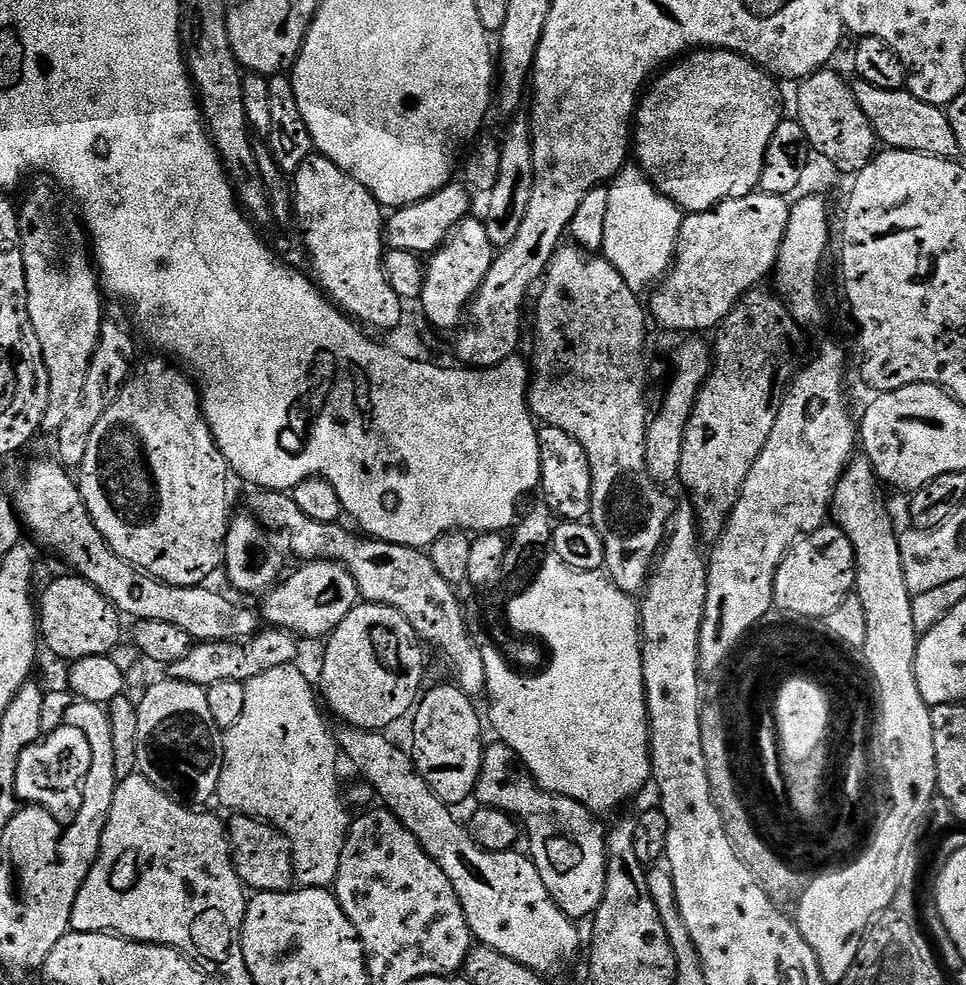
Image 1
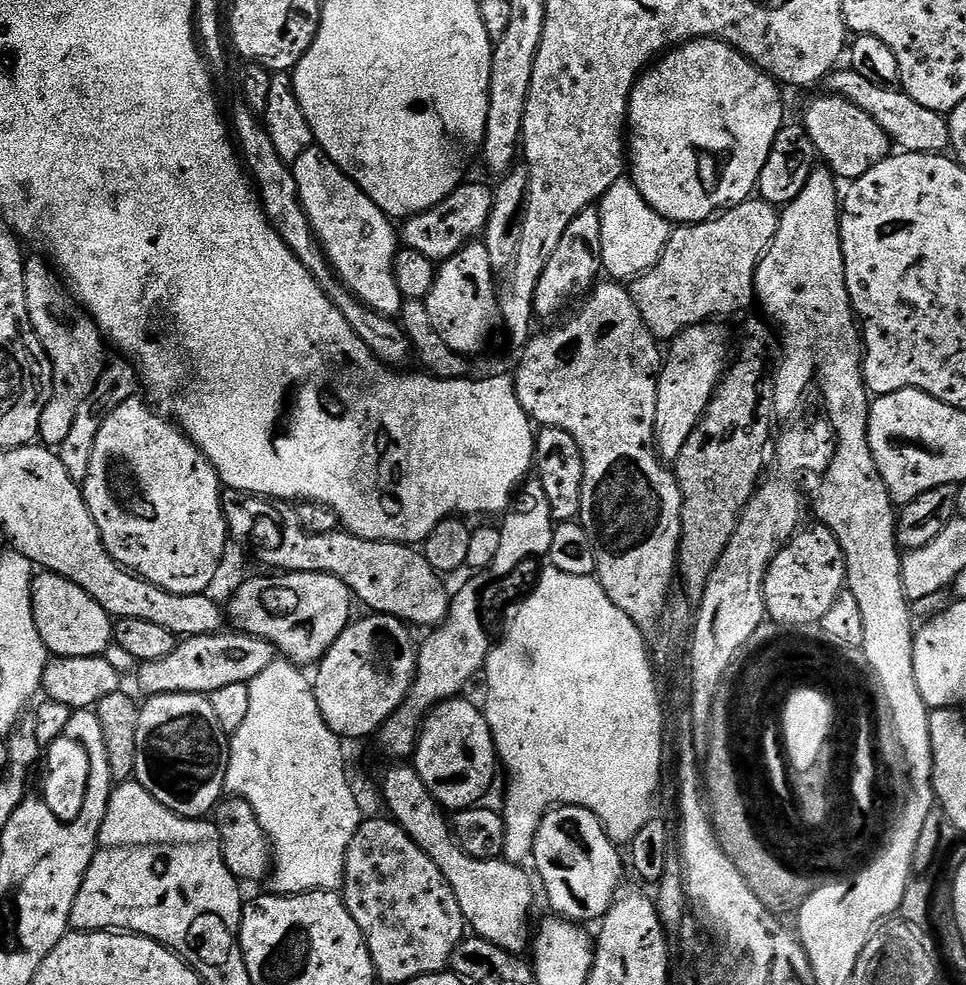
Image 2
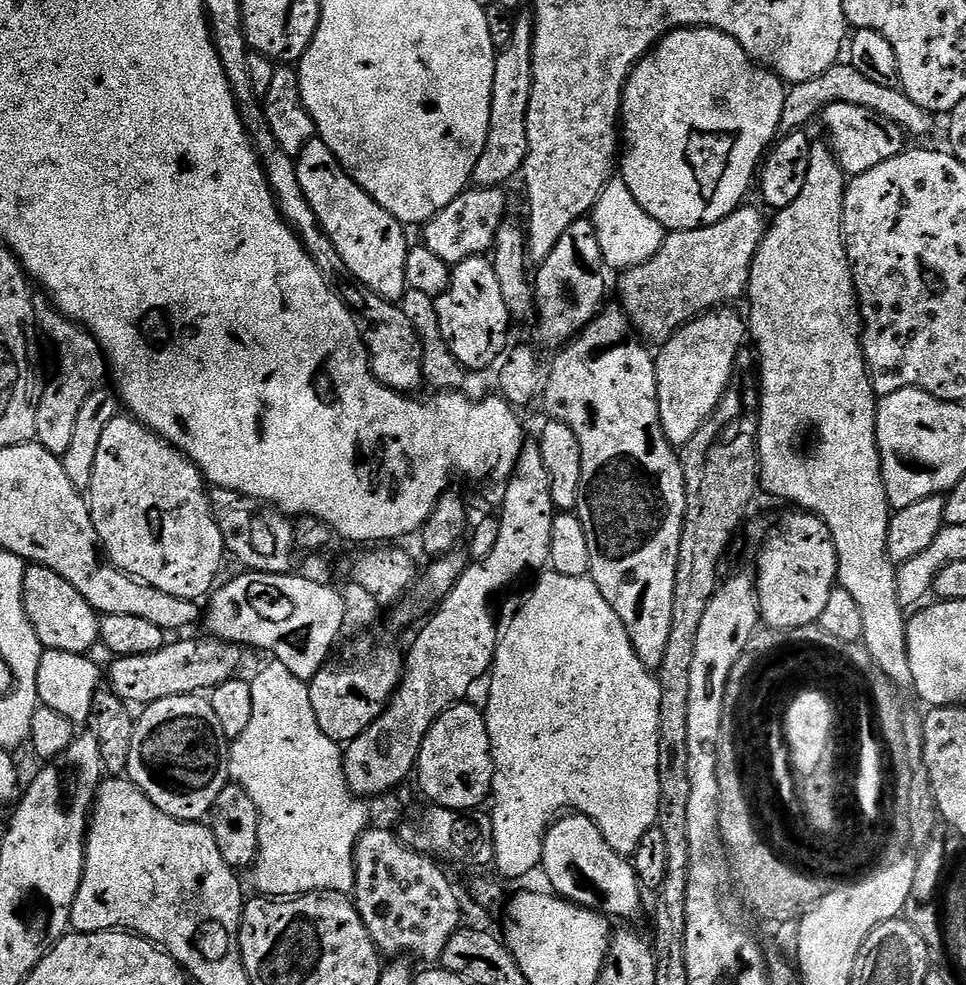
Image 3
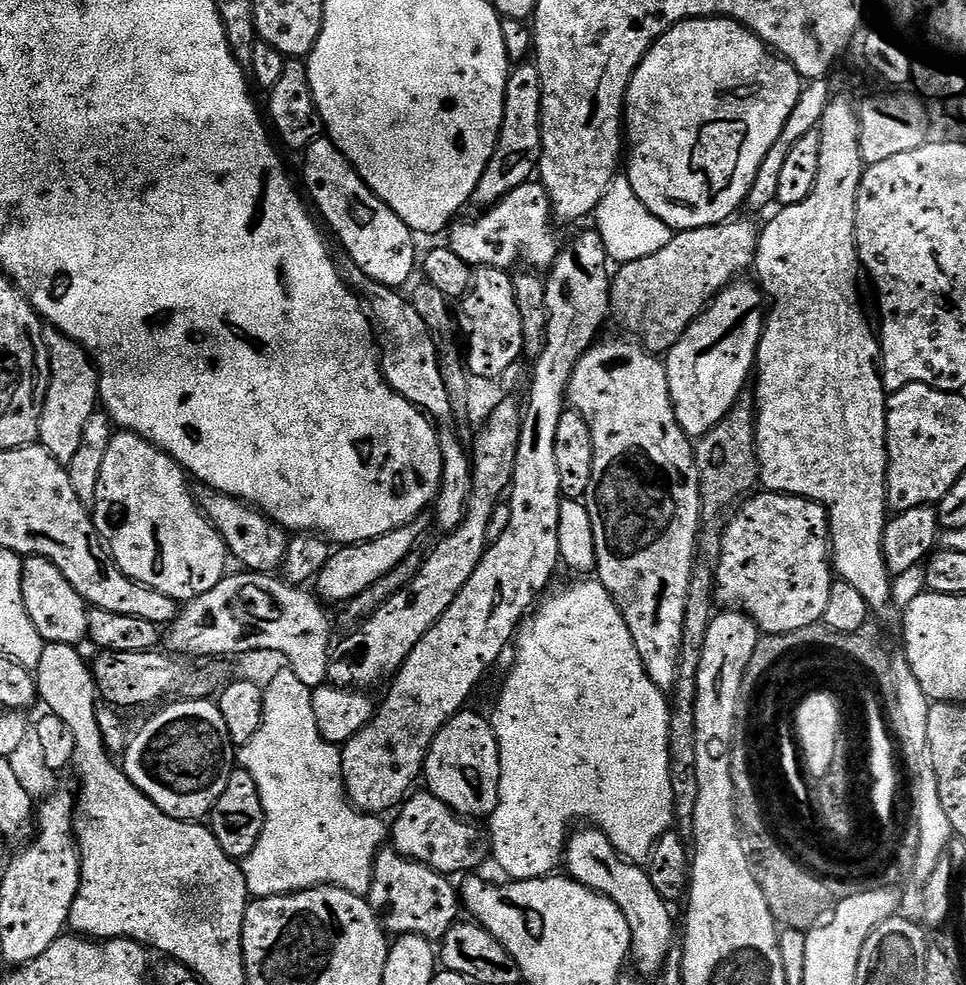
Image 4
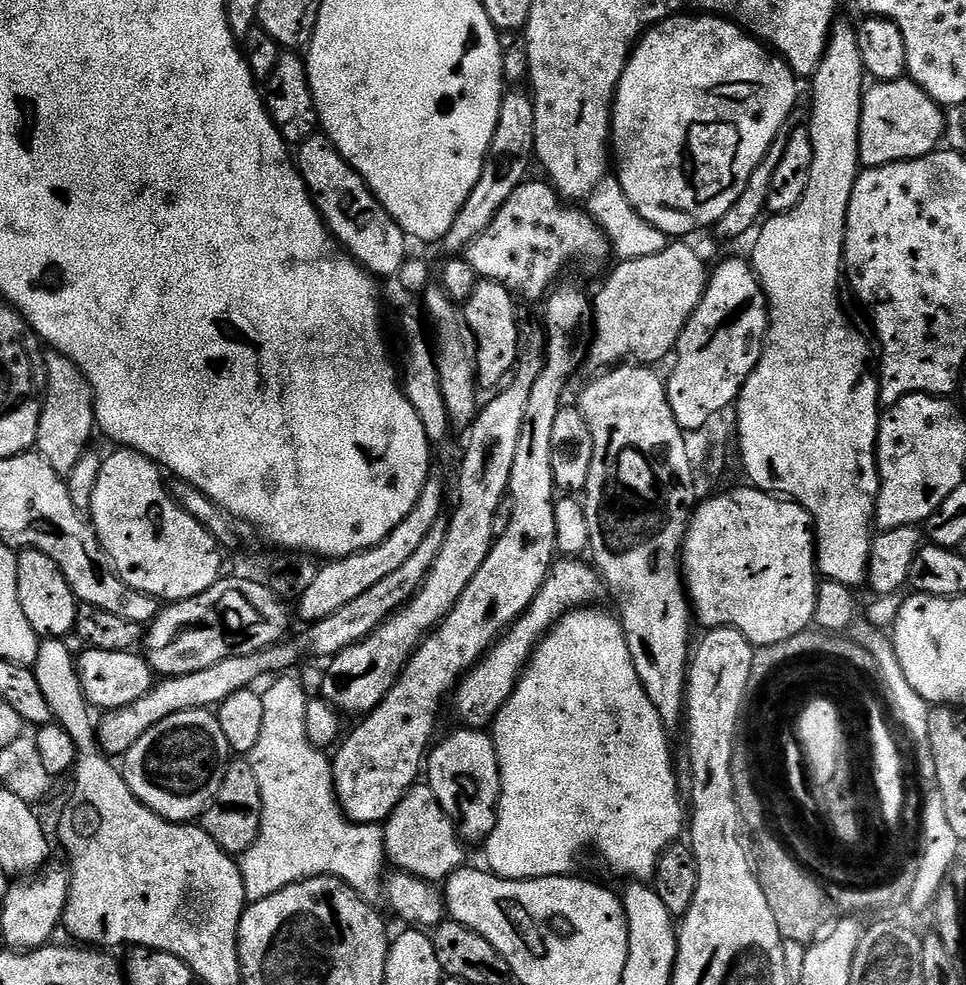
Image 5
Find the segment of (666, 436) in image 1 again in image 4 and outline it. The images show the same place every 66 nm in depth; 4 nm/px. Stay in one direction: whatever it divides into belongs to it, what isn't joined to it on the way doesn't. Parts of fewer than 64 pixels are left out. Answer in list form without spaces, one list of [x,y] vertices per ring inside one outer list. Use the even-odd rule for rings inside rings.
[[[759,287],[722,289],[716,299],[693,320],[692,325],[678,338],[673,348],[669,348],[663,361],[668,398],[672,403],[672,414],[680,431],[689,438],[705,436],[715,424],[741,399],[744,383],[749,383],[756,363],[756,351],[760,336],[764,333],[765,309],[762,307],[762,293]]]

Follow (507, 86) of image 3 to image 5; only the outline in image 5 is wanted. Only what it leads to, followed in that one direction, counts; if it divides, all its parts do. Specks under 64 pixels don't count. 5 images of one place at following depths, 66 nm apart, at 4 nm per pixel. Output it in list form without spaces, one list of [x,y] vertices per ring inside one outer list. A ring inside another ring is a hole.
[[[520,90],[509,91],[507,95],[505,95],[502,106],[500,107],[498,126],[494,130],[492,145],[482,166],[482,178],[478,178],[474,190],[470,190],[470,198],[466,198],[462,210],[458,210],[458,218],[454,218],[454,226],[450,226],[450,230],[444,235],[442,247],[448,251],[448,254],[463,253],[483,234],[486,230],[486,226],[490,226],[490,222],[494,222],[498,210],[502,210],[502,206],[506,206],[506,198],[510,198],[510,194],[514,194],[514,190],[518,190],[518,186],[525,183],[526,177],[529,175],[529,173],[527,174],[528,167],[534,164],[534,149],[536,146],[536,105],[533,97],[529,95],[527,91],[524,91],[525,93],[516,91]]]

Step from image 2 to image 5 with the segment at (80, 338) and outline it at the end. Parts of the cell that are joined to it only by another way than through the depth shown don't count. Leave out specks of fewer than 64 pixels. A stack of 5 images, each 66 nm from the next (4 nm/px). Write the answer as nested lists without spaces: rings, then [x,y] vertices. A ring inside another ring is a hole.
[[[55,350],[44,353],[44,365],[48,375],[48,390],[44,394],[44,405],[38,422],[38,438],[35,451],[54,470],[67,474],[78,466],[78,462],[89,451],[92,428],[97,427],[96,410],[92,399],[92,386],[84,377],[84,371],[70,358]]]

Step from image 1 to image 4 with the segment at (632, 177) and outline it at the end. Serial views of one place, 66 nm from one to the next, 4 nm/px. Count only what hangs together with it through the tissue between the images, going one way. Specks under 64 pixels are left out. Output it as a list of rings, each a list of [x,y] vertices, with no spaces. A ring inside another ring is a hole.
[[[624,178],[613,179],[608,192],[596,203],[595,220],[594,230],[602,238],[608,259],[617,265],[629,264],[638,258],[650,258],[650,254],[658,254],[658,250],[662,250],[662,246],[666,246],[666,242],[670,242],[674,235],[673,229],[667,228],[661,220],[654,218],[641,207]]]

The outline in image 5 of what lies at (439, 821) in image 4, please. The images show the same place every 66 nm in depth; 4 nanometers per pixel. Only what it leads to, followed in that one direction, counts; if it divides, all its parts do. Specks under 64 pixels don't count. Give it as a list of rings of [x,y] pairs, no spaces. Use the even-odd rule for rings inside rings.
[[[417,783],[409,792],[406,793],[399,806],[389,814],[386,823],[383,825],[383,830],[384,854],[390,861],[393,869],[408,872],[411,876],[417,876],[419,880],[444,882],[452,872],[465,867],[465,841],[460,839],[456,825],[453,824],[452,821],[449,820],[448,815],[444,813],[442,806],[434,798],[432,789],[428,787],[427,783]]]

